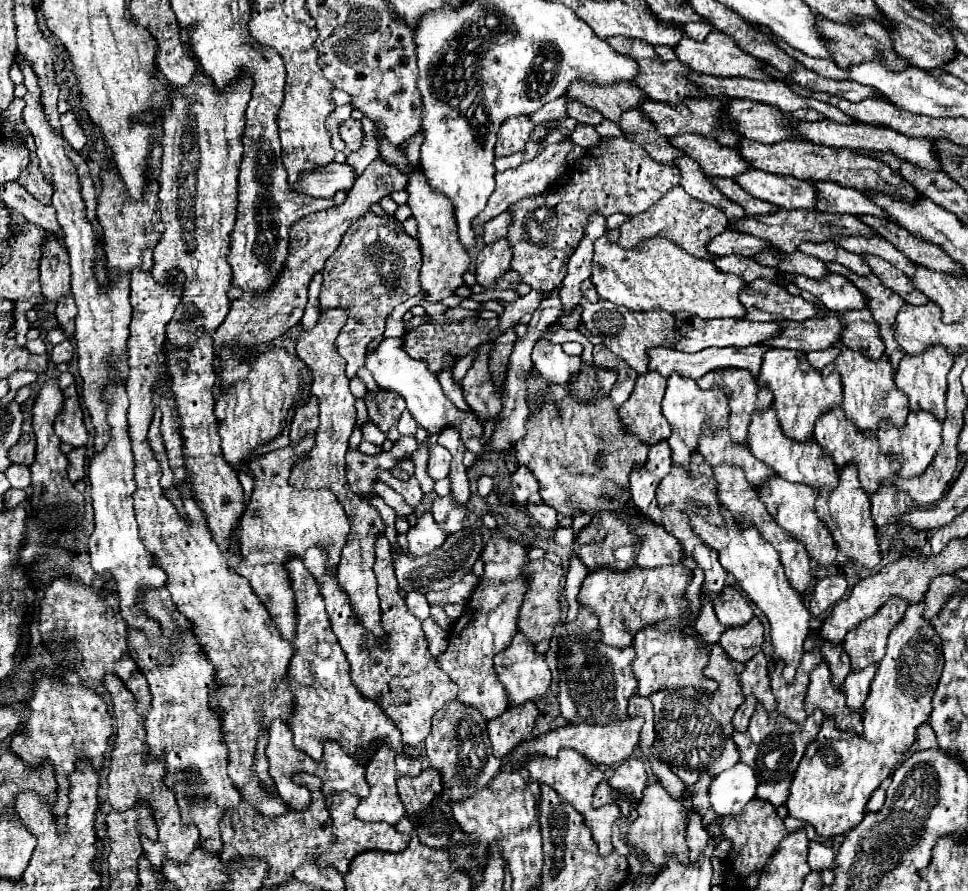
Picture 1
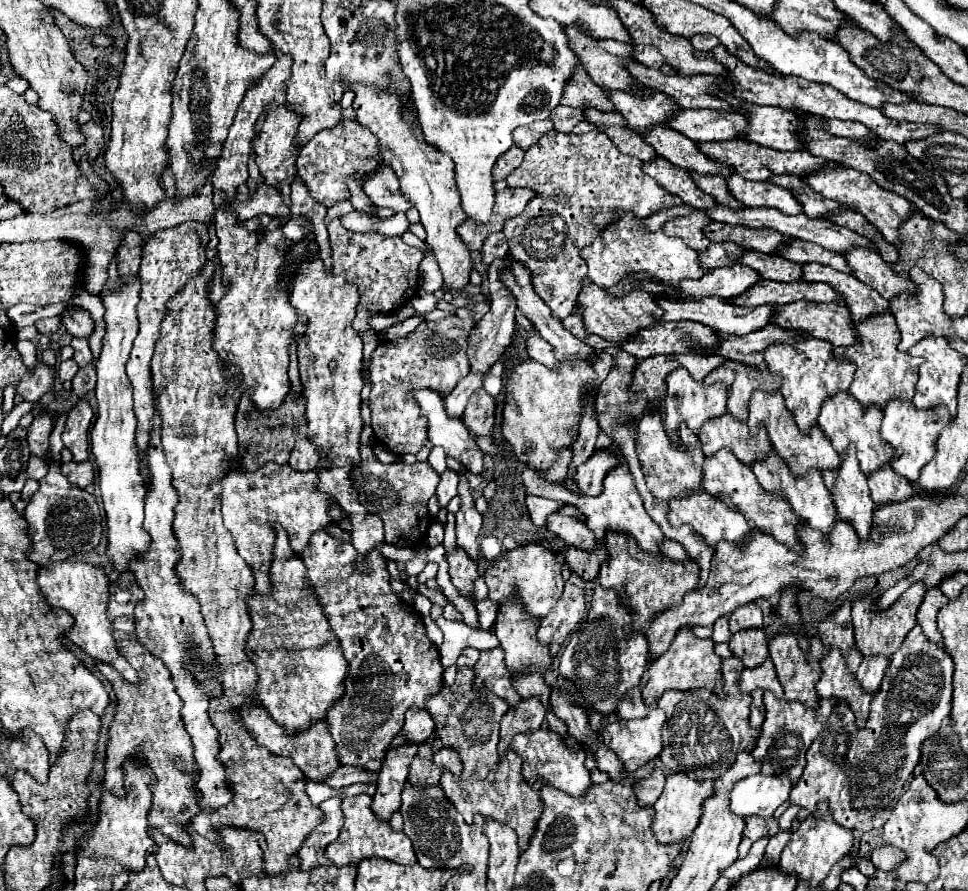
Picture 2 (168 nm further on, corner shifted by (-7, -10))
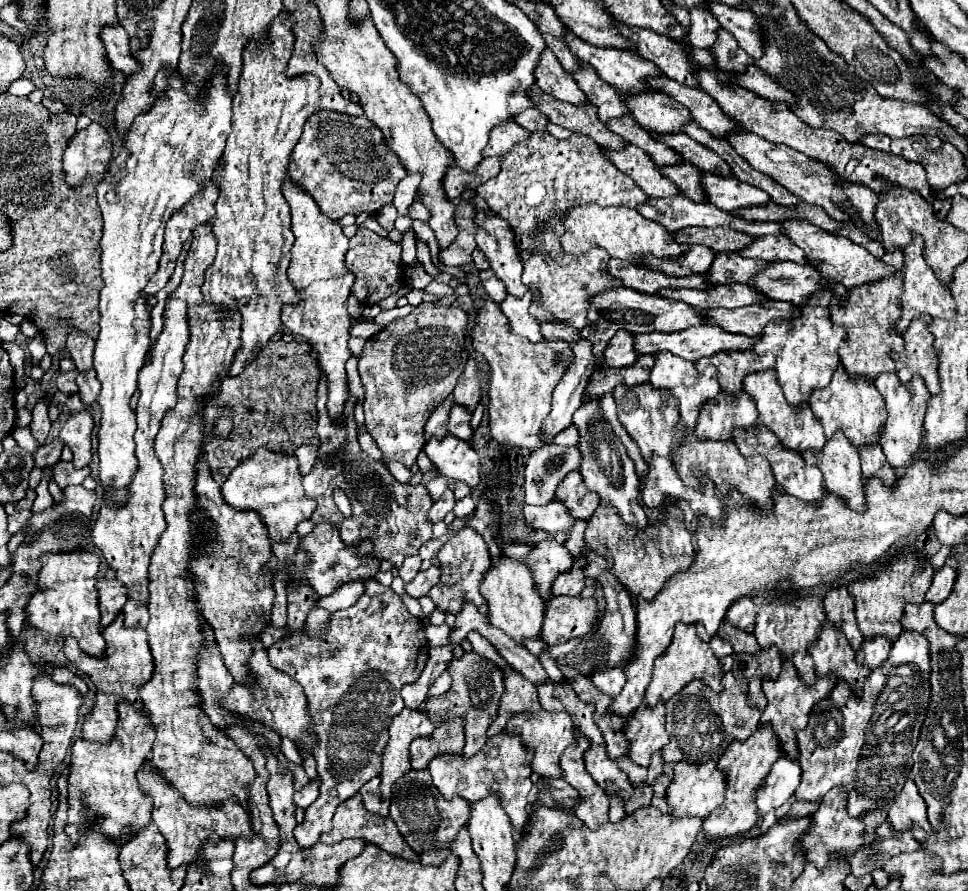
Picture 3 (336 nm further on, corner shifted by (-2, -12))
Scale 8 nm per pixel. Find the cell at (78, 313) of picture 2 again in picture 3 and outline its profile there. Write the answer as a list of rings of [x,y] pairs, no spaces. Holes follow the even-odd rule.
[[[70,335],[68,337],[68,353],[72,357],[72,361],[76,363],[76,369],[82,371],[90,371],[92,369],[92,355],[94,355],[94,341],[88,339],[88,335]]]

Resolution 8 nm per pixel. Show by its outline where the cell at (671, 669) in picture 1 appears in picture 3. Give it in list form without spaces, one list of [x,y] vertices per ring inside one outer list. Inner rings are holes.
[[[678,623],[676,631],[674,631],[674,639],[670,643],[670,647],[664,651],[664,655],[660,655],[654,661],[654,669],[652,669],[652,681],[646,689],[646,701],[648,707],[654,707],[658,703],[658,699],[668,701],[672,695],[676,695],[686,683],[690,683],[692,679],[700,679],[706,685],[710,685],[716,693],[720,693],[722,687],[722,667],[718,663],[718,657],[712,653],[712,649],[708,647],[708,643],[704,643],[698,633],[696,633],[696,625],[684,625]]]

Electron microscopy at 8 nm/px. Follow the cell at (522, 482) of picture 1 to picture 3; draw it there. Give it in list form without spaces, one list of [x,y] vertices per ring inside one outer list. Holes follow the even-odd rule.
[[[550,501],[542,507],[524,505],[524,517],[532,529],[542,529],[550,535],[556,535],[560,531],[566,533],[574,525],[574,519],[568,519],[568,509],[556,501]]]

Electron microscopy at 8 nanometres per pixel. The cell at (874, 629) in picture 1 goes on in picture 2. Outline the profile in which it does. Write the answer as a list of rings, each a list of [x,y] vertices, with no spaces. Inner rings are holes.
[[[911,585],[901,601],[897,601],[897,605],[893,605],[893,609],[887,609],[885,613],[869,613],[869,605],[873,605],[873,597],[865,597],[865,599],[855,599],[851,605],[851,617],[853,617],[853,625],[855,625],[855,645],[861,651],[863,657],[891,657],[903,643],[905,635],[909,629],[913,629],[917,625],[917,609],[923,601],[925,595],[925,585]]]

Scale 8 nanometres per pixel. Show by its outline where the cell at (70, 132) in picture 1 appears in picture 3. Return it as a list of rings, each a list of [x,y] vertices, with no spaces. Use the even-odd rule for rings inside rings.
[[[90,123],[86,129],[78,131],[66,151],[64,151],[64,171],[72,187],[80,183],[90,173],[106,173],[106,167],[112,159],[112,139],[106,129],[98,123]]]

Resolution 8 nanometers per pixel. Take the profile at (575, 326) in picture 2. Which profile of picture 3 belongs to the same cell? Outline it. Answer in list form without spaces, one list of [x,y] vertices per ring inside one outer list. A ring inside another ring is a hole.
[[[580,339],[578,343],[572,343],[572,351],[574,351],[574,361],[566,369],[560,383],[556,385],[552,395],[552,411],[540,427],[542,431],[540,439],[544,445],[552,445],[554,437],[572,425],[572,415],[582,405],[584,389],[596,365],[590,341]]]

